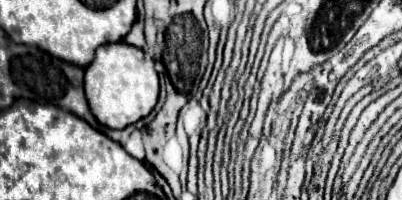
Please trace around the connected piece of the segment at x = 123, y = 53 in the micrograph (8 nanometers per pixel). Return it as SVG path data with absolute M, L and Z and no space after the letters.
M124 41L102 45L96 49L96 57L88 65L84 89L88 105L98 123L110 129L124 129L146 117L158 101L158 73L154 69L154 59L150 59L142 49Z

